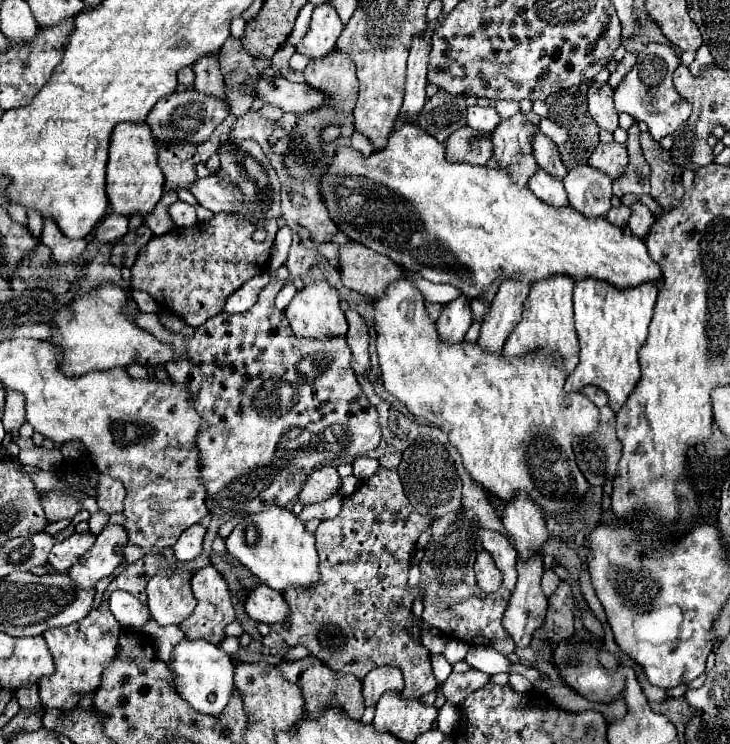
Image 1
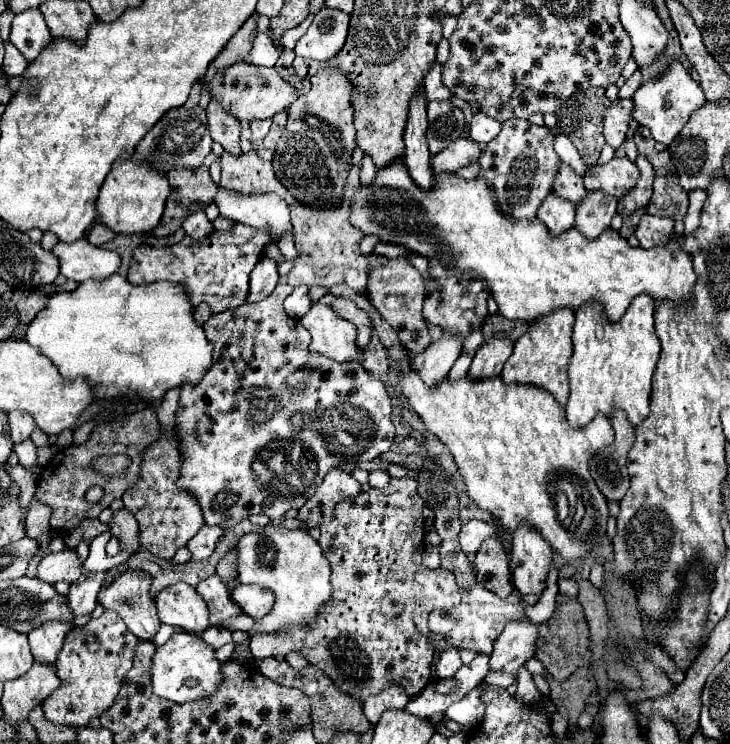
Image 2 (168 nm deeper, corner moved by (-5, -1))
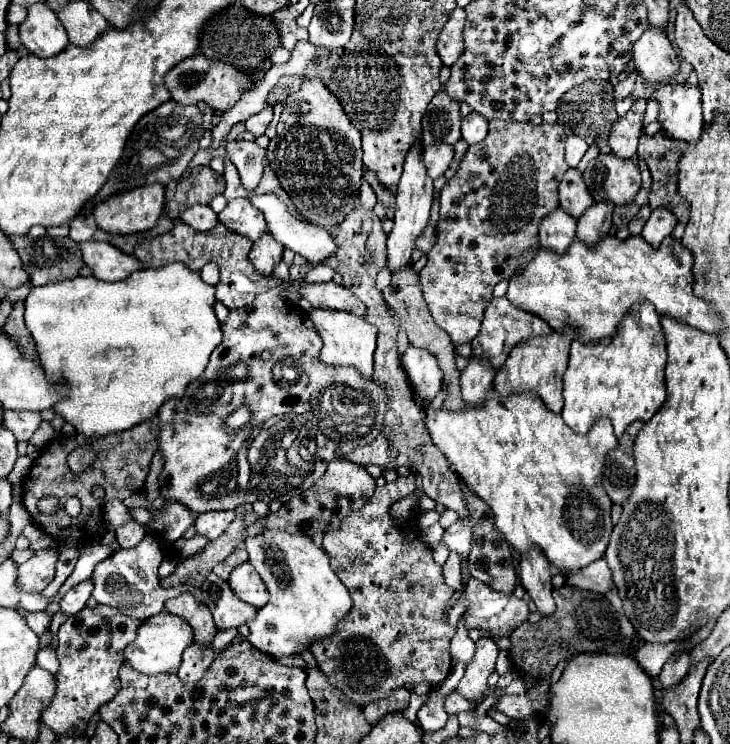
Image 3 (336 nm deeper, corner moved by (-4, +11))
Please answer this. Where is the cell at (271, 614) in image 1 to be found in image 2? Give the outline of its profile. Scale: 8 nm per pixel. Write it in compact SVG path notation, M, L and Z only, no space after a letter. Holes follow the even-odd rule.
M237 584L231 592L233 600L241 606L241 610L251 616L253 620L263 618L265 614L271 612L275 596L271 590L263 588L263 586L245 586L245 584Z

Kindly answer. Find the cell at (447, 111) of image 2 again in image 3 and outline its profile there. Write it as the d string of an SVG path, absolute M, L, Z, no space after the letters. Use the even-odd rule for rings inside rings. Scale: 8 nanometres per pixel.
M440 90L422 118L422 144L456 144L460 140L460 104Z

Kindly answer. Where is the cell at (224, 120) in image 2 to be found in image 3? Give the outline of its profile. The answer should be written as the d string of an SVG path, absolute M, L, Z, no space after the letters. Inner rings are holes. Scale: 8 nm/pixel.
M226 140L226 152L228 152L228 158L234 162L234 166L238 168L244 188L254 190L260 182L262 168L266 162L264 150L256 142Z

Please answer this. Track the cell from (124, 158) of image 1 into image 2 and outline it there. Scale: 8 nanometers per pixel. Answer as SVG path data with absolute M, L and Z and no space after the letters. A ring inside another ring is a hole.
M121 160L113 166L105 178L95 210L101 224L109 226L115 234L143 234L153 230L165 210L165 200L169 196L169 182L163 174L149 168L149 164L137 164L135 160Z

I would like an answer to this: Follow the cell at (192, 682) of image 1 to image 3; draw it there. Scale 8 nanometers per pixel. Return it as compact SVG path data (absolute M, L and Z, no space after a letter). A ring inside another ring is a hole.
M162 612L160 616L152 616L152 620L142 622L138 628L136 640L124 650L124 660L132 664L142 674L154 676L154 674L178 674L178 668L182 664L182 652L184 648L194 644L194 634L188 622L184 622L180 616Z

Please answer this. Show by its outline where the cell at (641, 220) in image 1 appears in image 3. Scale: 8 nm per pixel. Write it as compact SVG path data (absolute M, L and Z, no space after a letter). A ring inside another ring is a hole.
M654 208L650 218L646 220L644 224L644 230L642 230L642 238L652 244L654 248L660 246L660 242L672 234L674 226L676 226L676 216L668 210L668 208Z

